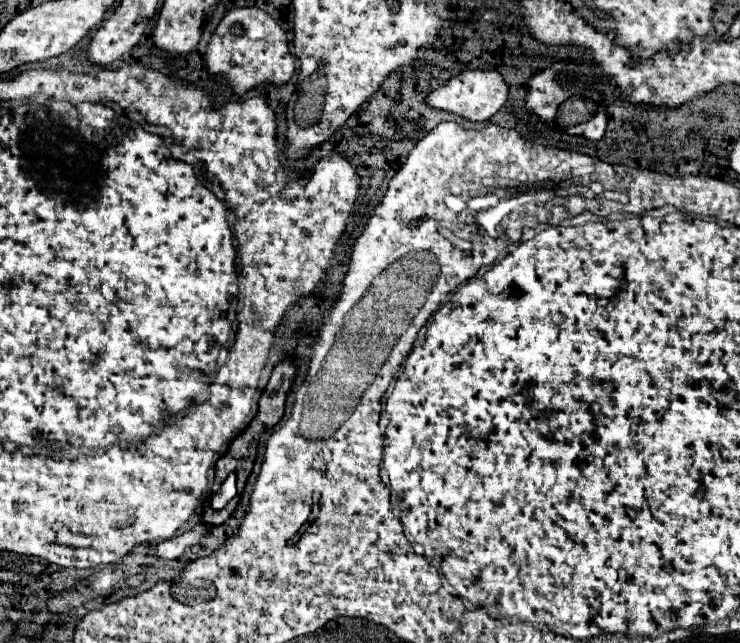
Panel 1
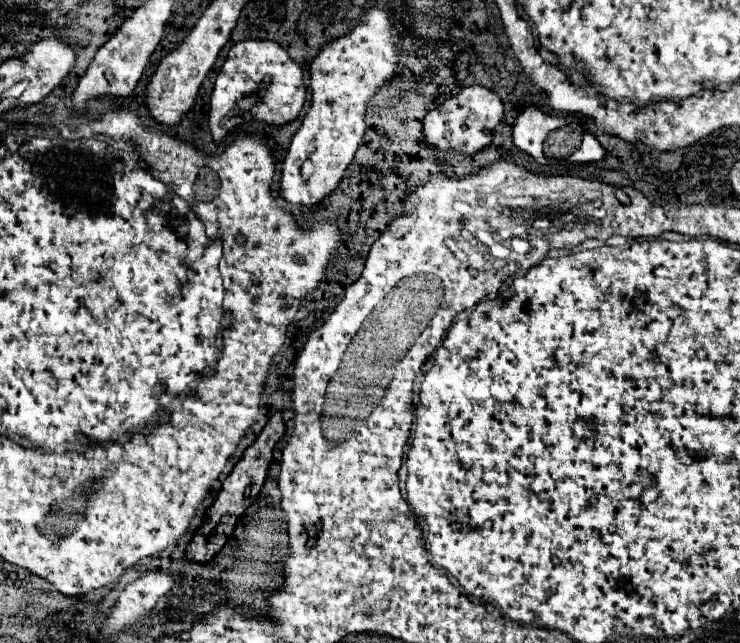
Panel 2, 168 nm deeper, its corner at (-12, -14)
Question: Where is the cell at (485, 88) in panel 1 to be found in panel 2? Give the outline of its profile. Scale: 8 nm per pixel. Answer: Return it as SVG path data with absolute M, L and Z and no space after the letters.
M468 86L458 96L448 98L442 106L428 112L424 118L424 140L438 150L458 150L474 154L492 142L494 128L504 118L504 102L500 96L484 86Z

